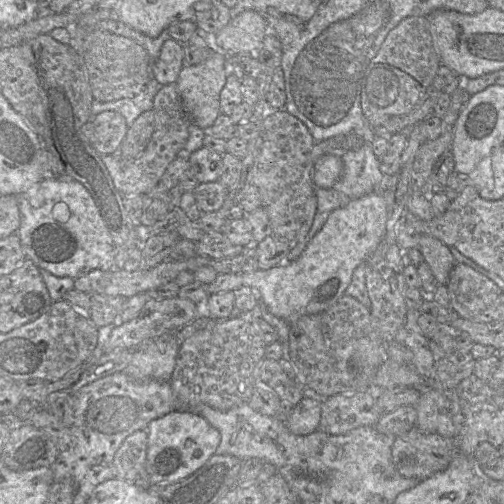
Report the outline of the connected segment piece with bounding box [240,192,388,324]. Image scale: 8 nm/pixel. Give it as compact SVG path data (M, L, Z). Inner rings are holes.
M381 192L354 199L330 213L323 227L297 259L267 270L242 271L242 284L254 289L268 311L289 324L301 316L319 314L345 294L353 271L366 262L384 239L387 218L387 202Z

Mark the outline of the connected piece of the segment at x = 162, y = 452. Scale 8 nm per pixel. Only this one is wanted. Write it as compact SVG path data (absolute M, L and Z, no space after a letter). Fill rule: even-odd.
M174 410L152 420L148 433L146 469L151 485L178 482L193 474L215 453L221 435L204 417L190 410Z

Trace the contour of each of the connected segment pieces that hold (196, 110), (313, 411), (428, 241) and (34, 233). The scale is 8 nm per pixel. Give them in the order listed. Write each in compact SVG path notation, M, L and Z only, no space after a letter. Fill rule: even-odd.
M219 50L214 51L208 59L200 64L183 66L176 81L183 106L192 124L203 129L206 134L219 114L222 114L220 111L219 98L227 78L225 62L226 56L220 53Z
M310 397L303 398L294 406L291 415L285 422L288 429L296 435L307 435L319 428L322 400Z
M421 234L418 248L439 285L447 284L456 261L447 245L428 234Z
M71 178L39 182L40 207L31 206L25 193L18 196L20 226L17 230L26 259L58 277L76 279L92 270L114 269L116 245L88 190Z

